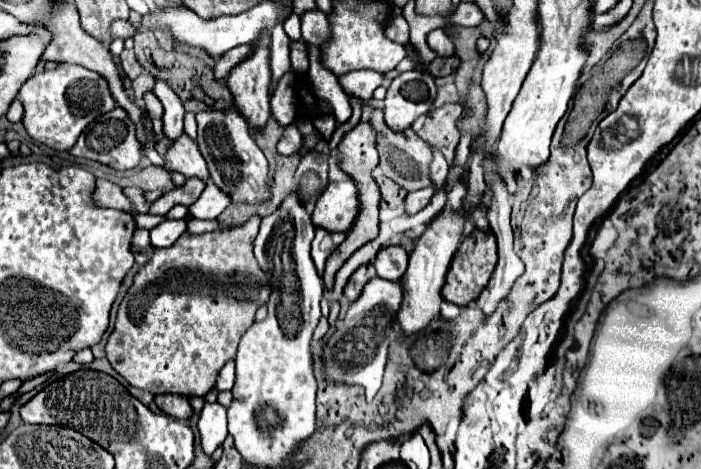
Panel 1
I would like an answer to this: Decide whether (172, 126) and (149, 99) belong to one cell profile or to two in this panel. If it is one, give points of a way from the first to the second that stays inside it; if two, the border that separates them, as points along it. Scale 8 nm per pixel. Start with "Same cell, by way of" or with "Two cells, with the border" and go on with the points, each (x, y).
Two cells, with the border (153, 91), (153, 94), (161, 101), (161, 104), (164, 108), (164, 114), (162, 117), (162, 136)

